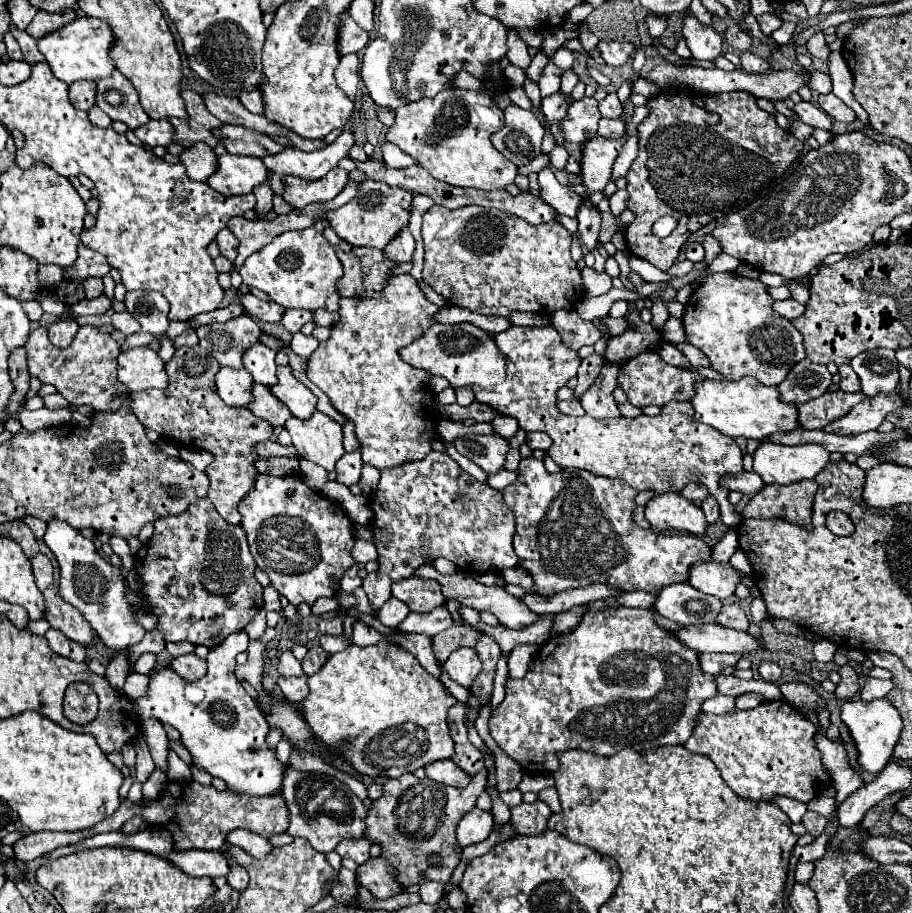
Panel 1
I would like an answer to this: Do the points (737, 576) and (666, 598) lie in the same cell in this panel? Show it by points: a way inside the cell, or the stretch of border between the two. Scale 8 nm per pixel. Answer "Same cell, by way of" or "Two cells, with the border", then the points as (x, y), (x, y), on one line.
Two cells, with the border (688, 582), (695, 589), (698, 589), (701, 593), (704, 593), (705, 595), (712, 595), (713, 597), (716, 597), (717, 599), (720, 599), (722, 601)

